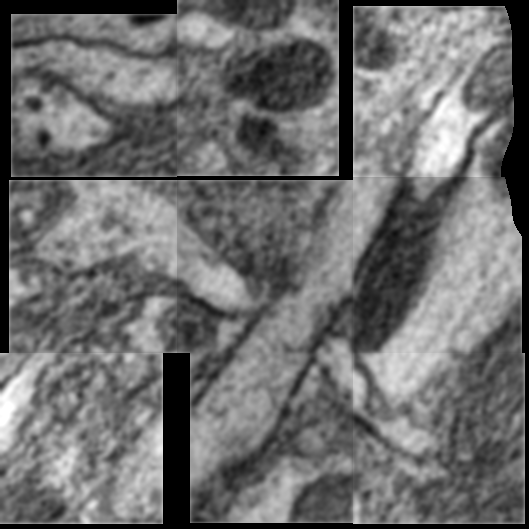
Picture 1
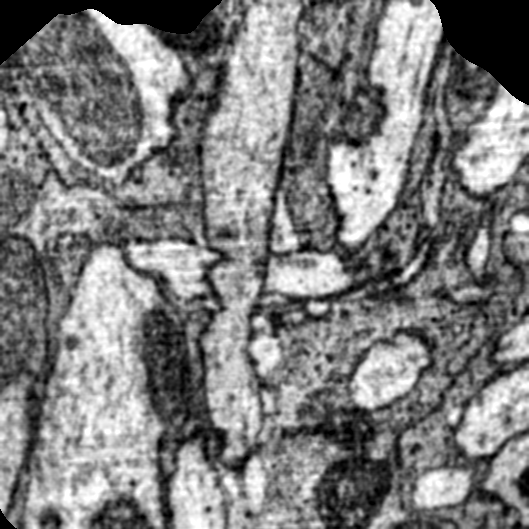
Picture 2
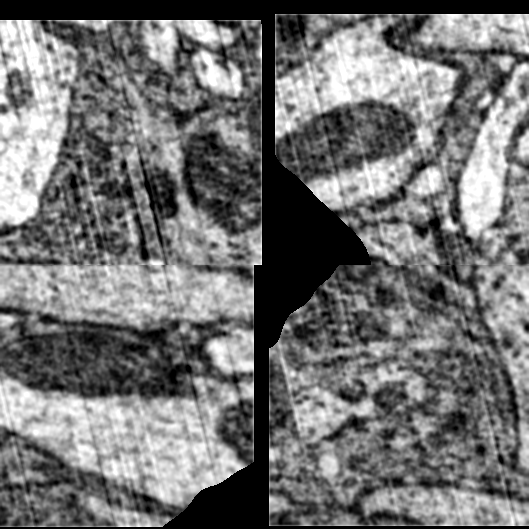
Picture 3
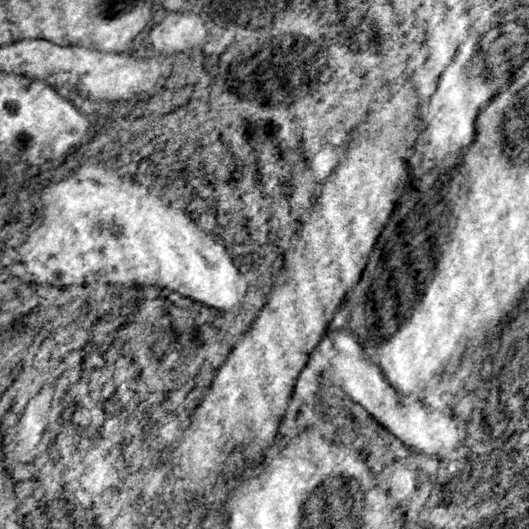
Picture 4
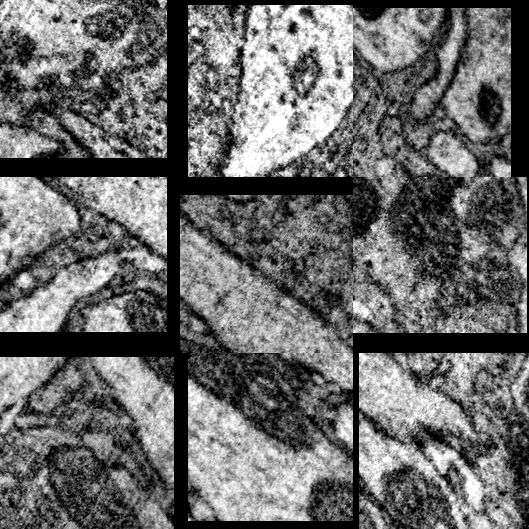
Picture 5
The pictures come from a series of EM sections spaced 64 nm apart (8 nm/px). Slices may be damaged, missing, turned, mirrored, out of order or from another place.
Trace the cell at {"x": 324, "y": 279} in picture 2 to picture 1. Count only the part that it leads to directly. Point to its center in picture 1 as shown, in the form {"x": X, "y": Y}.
{"x": 112, "y": 215}

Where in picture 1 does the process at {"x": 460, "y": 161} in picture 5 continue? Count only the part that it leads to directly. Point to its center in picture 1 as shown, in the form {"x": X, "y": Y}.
{"x": 196, "y": 29}

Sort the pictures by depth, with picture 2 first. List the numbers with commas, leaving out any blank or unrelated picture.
2, 1, 4, 3, 5

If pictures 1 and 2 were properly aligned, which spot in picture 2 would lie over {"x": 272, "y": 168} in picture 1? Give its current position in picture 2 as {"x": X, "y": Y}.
{"x": 321, "y": 406}

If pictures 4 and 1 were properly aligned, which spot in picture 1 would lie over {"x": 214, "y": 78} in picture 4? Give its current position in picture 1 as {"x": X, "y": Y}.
{"x": 212, "y": 74}

